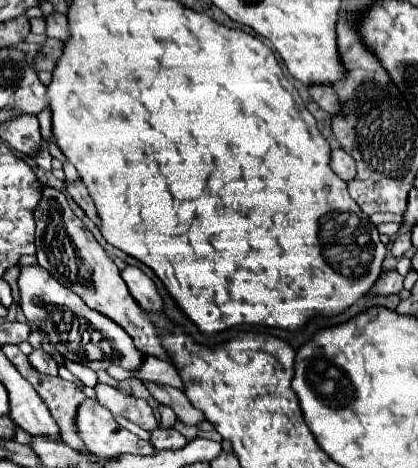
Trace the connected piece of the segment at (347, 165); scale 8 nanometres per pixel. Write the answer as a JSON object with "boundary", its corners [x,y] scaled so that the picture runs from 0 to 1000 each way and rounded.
{"boundary":[[[813,316],[794,321],[794,333],[789,333],[789,359],[818,380],[818,385],[842,385],[847,380],[847,368],[852,368],[852,350],[847,342]]]}

